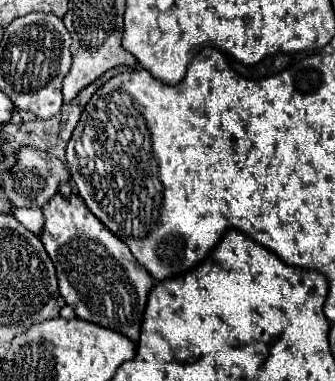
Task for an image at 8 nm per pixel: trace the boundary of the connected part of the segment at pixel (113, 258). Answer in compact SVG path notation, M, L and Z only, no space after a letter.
M56 193L42 207L42 213L44 231L38 237L56 267L60 295L66 305L76 311L76 317L118 331L136 343L148 291L154 285L152 275L148 275L148 271L132 259L128 247L88 211L80 195L72 193L70 197L62 197Z

